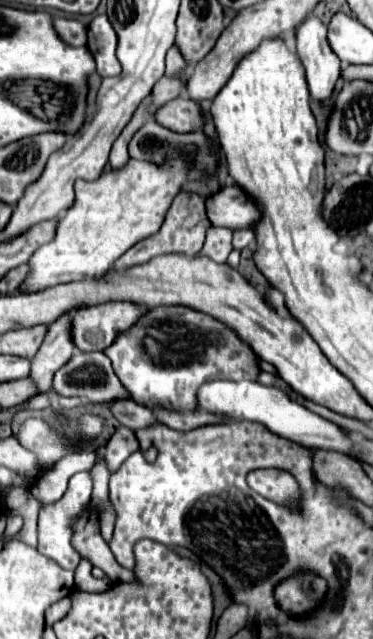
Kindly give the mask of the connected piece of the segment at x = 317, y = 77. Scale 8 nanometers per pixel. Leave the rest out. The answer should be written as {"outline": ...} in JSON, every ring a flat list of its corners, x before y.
{"outline":[[306,18,296,32,298,58,306,72,310,98,326,102,340,78,340,60,326,44,326,26,318,18]]}

